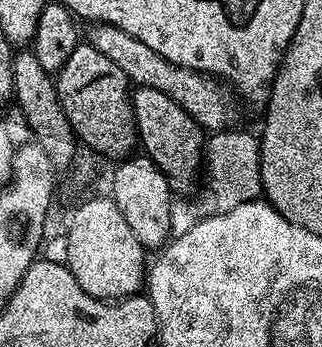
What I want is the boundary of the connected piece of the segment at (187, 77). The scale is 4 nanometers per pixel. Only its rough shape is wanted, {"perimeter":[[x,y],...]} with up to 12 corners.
{"perimeter":[[94,23],[89,45],[131,86],[180,103],[203,130],[238,117],[219,78],[164,59],[115,25]]}

